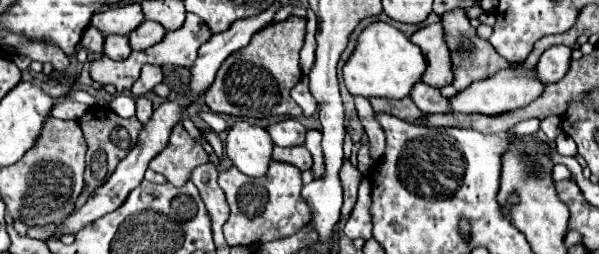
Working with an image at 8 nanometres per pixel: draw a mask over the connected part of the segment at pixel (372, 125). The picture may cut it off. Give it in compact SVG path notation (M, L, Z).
M356 96L356 110L358 110L358 116L362 118L362 126L368 134L368 140L370 140L372 160L380 160L384 154L384 148L386 148L386 134L384 134L380 122L376 120L376 114L366 98Z

